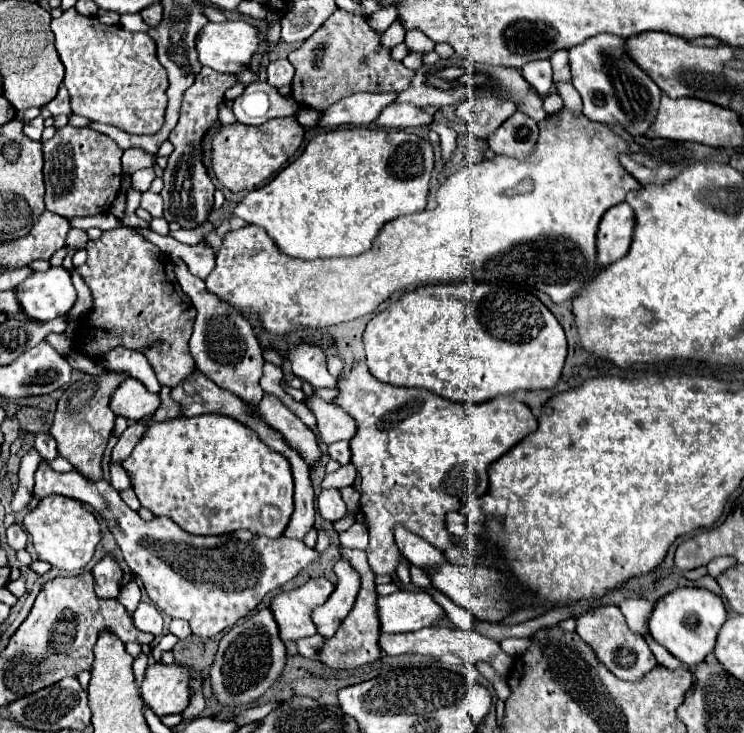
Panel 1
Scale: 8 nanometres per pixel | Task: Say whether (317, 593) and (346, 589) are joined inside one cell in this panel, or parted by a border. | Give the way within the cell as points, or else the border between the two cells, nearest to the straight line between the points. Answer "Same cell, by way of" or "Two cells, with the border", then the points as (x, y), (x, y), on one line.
Two cells, with the border (317, 634), (317, 626), (312, 618), (313, 611), (327, 602), (331, 593), (335, 590), (336, 584)

